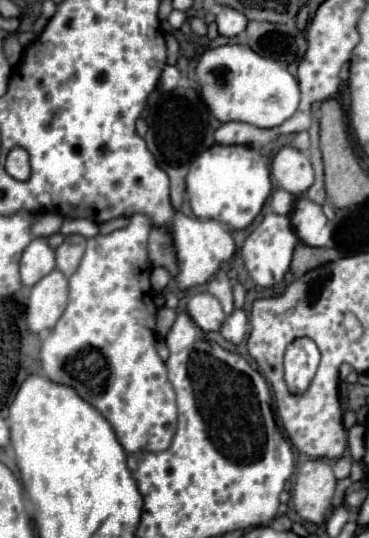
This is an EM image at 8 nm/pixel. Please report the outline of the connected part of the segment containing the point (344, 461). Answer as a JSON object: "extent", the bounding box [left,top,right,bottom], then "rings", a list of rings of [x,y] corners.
{"extent":[334,455,352,479],"rings":[[[350,455],[340,457],[340,459],[334,463],[334,475],[336,475],[336,479],[344,479],[344,477],[348,477],[348,475],[350,475],[350,465],[352,465]]]}

